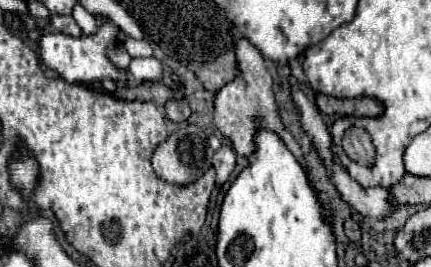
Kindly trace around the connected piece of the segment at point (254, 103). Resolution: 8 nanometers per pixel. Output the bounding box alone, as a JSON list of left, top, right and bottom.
[214,39,306,165]

